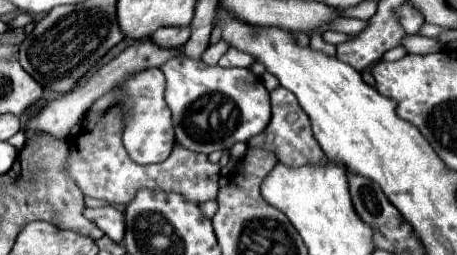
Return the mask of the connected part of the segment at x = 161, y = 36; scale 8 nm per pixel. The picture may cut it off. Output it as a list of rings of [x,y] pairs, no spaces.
[[[159,27],[151,39],[161,47],[183,47],[191,37],[191,27]]]

